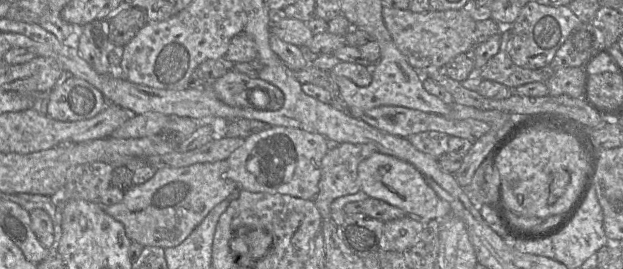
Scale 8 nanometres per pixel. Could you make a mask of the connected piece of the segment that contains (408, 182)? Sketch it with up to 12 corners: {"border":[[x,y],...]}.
{"border":[[379,152],[359,163],[360,189],[421,221],[450,204],[413,165]]}

